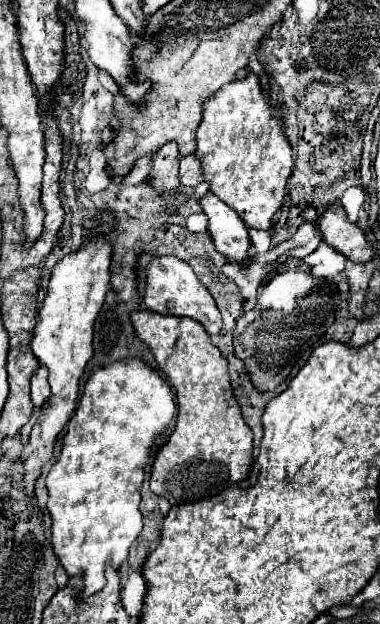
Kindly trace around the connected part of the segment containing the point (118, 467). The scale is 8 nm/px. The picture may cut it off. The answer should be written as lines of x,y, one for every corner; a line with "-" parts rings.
129,357
129,359
115,361
115,363
103,365
103,367
93,367
89,379
85,381
79,405
77,405
71,421
67,423
67,429
65,429
65,435
63,435
61,455
59,455
59,459
55,461
55,465
51,467
51,471
47,475
47,489
49,489
49,503
47,503
47,507
49,507
51,519
53,519
53,549
55,549
57,557
59,557
59,561
61,561
61,565
65,567
67,575
71,575
71,577
73,575
81,575
85,579
85,597
97,593
99,589
103,589
103,585
105,585
105,573
103,573
105,565
117,565
119,567
123,563
123,559
127,557
131,543
139,537
139,533
143,529
143,517
141,517
141,511
139,511
141,483
145,479
145,469
147,469
147,465
151,461
155,443
167,431
171,431
173,419
175,419
175,391
173,391
173,387
149,363
145,363
141,357

